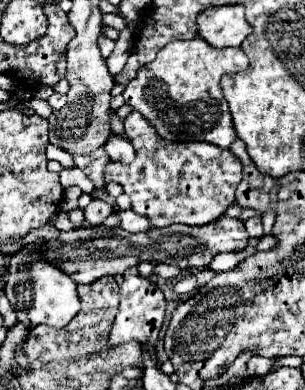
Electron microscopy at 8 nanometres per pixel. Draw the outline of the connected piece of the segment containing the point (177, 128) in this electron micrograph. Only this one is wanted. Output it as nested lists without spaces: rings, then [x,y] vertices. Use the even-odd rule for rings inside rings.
[[[199,36],[191,40],[171,40],[157,52],[153,62],[137,70],[137,76],[125,86],[123,98],[169,142],[201,140],[229,148],[237,140],[237,132],[231,122],[229,104],[223,100],[221,78],[245,70],[247,64],[249,58],[241,48],[213,48]]]

